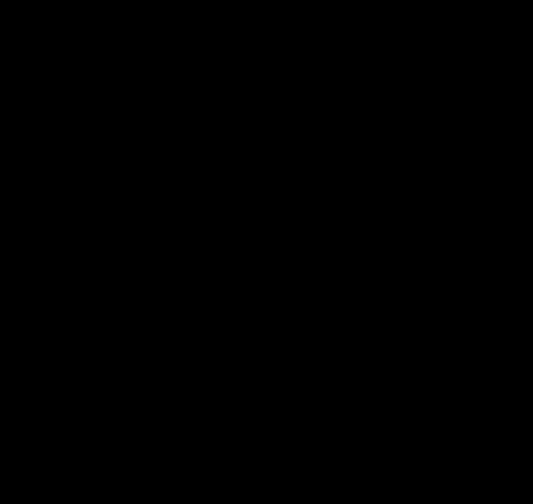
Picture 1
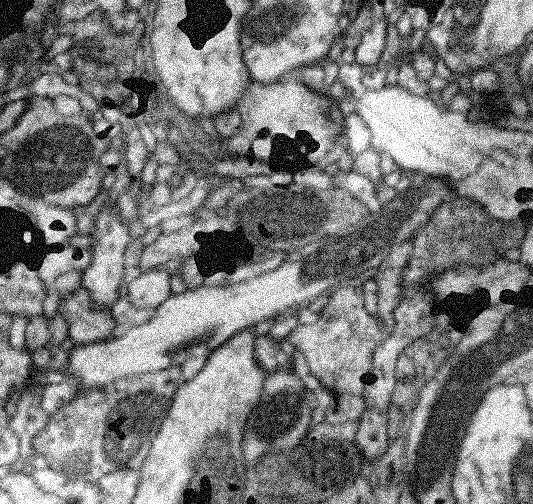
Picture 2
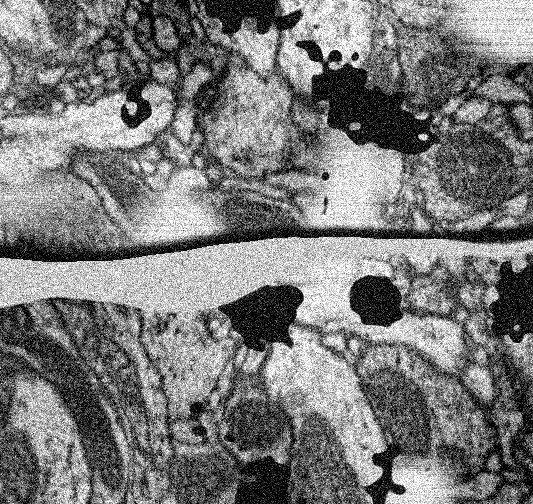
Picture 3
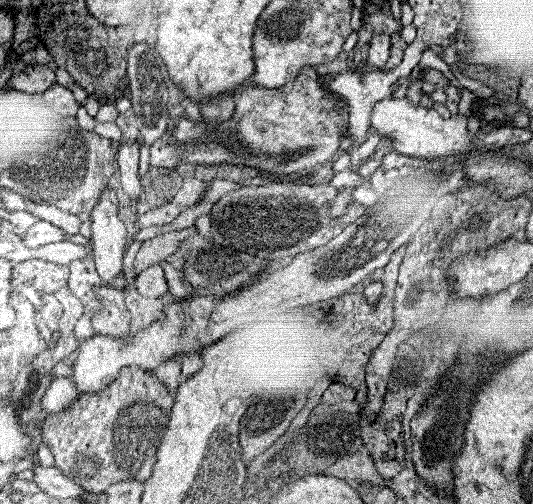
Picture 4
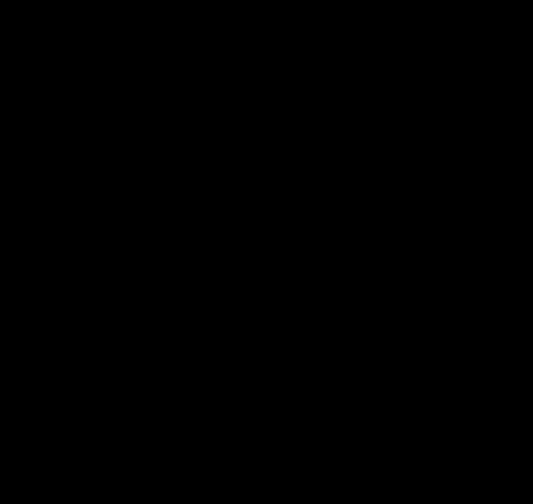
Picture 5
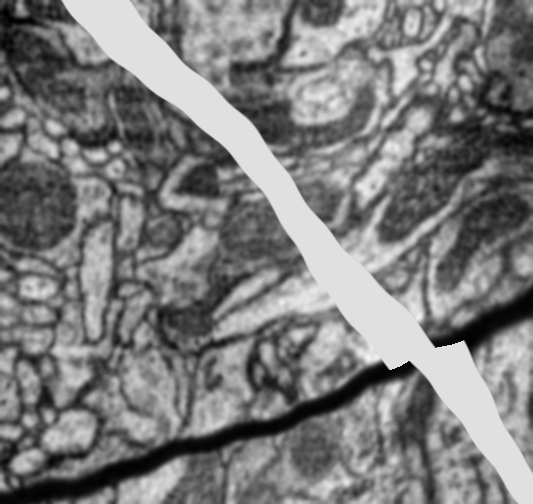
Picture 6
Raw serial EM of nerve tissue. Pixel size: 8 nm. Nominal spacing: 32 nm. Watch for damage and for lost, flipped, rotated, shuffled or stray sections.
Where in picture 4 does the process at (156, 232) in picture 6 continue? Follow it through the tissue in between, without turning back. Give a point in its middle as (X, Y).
(158, 187)

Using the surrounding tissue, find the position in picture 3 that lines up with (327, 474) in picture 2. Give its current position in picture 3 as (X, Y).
(203, 491)

